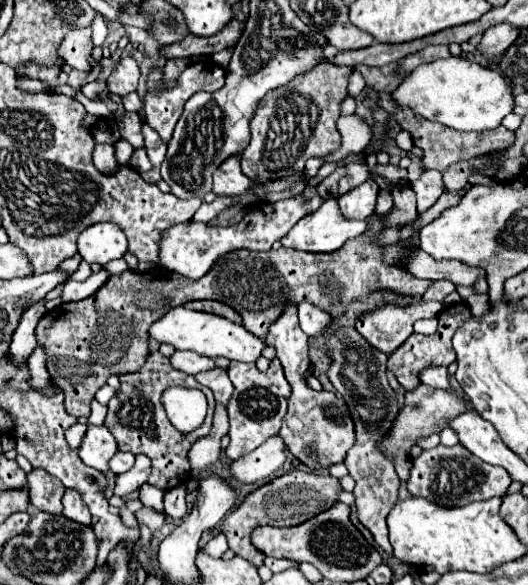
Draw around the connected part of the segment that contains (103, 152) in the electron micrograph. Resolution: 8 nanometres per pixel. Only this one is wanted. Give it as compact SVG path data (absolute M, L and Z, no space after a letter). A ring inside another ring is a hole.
M96 145L94 149L94 165L104 175L114 175L120 165L114 157L114 145Z

